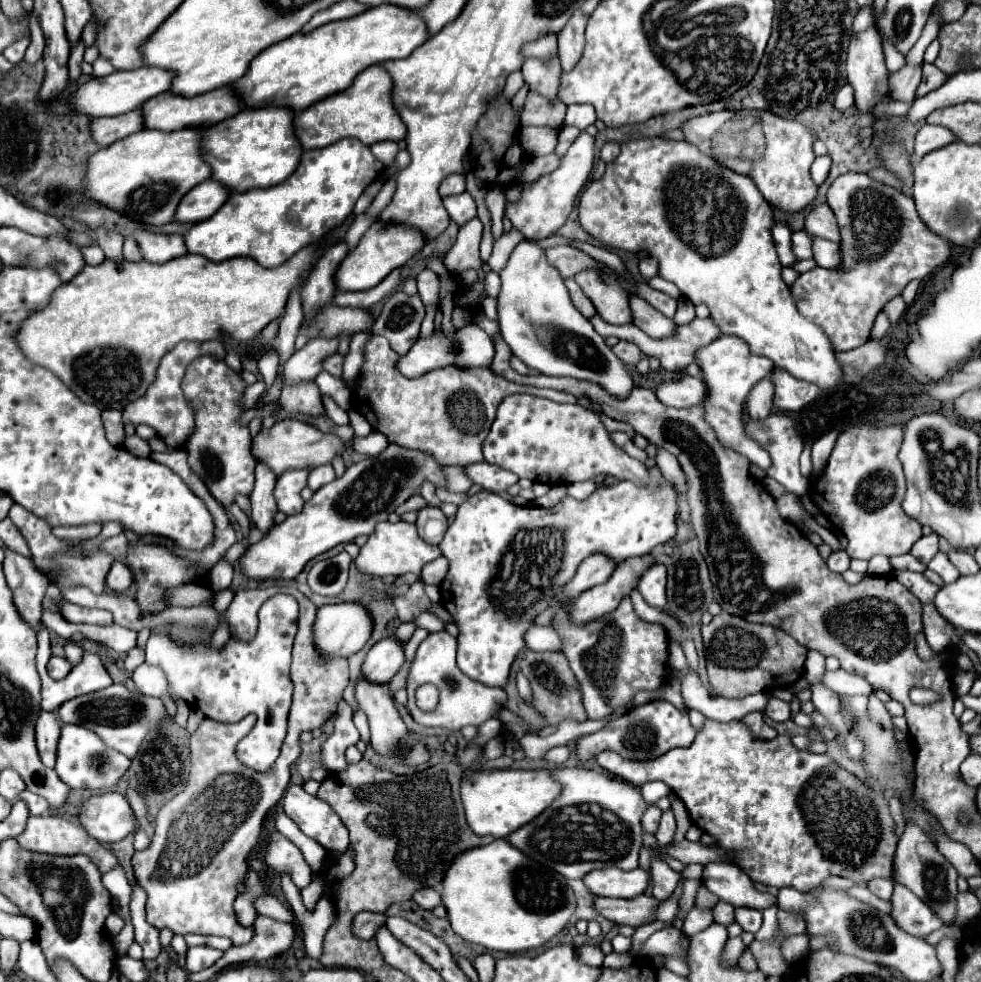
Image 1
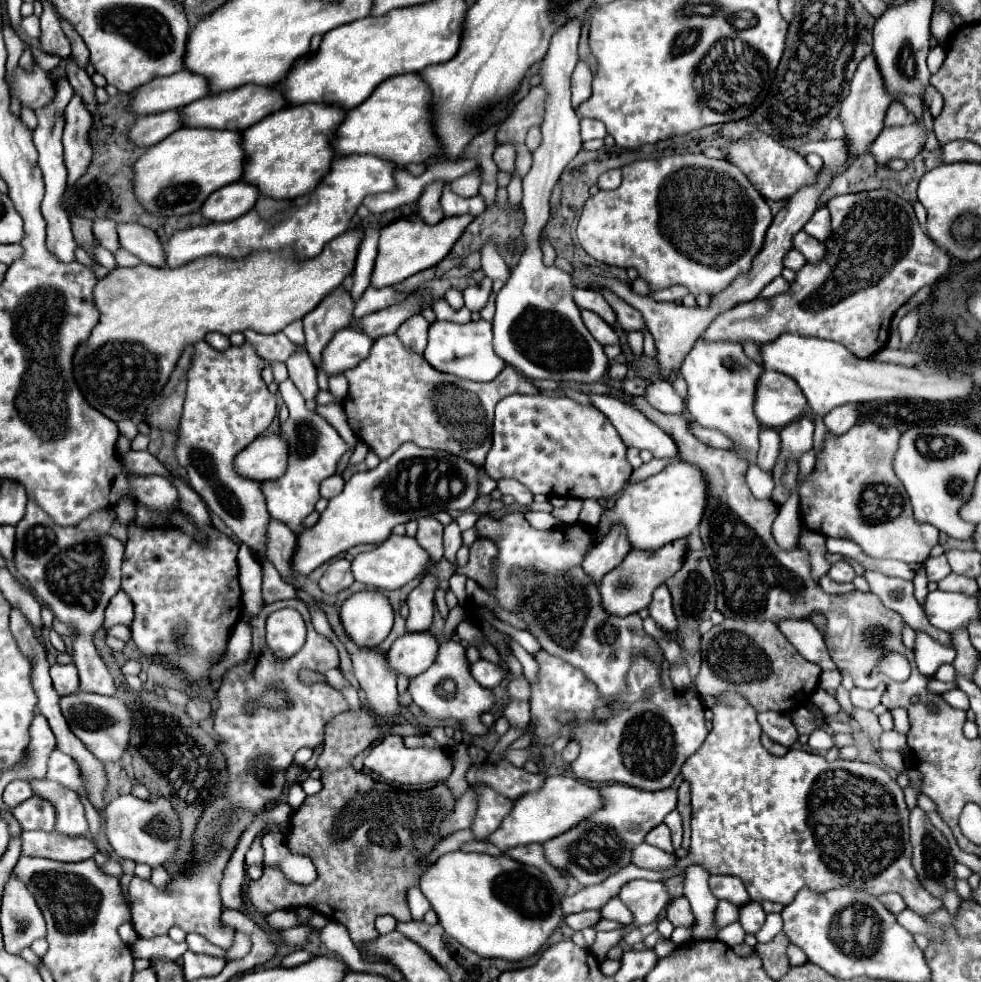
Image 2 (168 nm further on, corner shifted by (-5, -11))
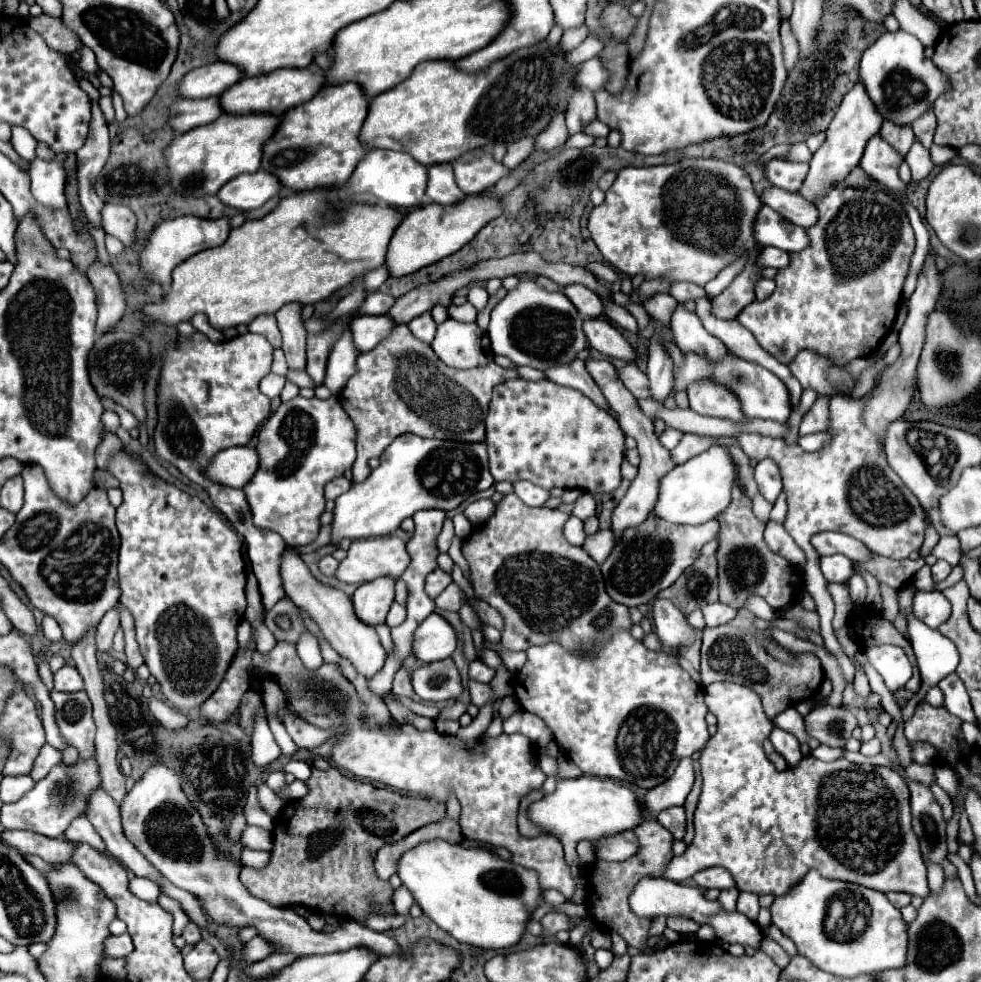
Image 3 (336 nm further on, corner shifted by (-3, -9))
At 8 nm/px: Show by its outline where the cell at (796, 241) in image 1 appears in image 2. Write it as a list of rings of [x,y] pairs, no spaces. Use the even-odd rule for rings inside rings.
[[[789,250],[787,256],[783,258],[783,266],[785,266],[785,268],[791,268],[791,270],[795,270],[795,272],[801,270],[803,264],[807,264],[807,260],[805,260],[805,256],[799,254],[797,250]]]

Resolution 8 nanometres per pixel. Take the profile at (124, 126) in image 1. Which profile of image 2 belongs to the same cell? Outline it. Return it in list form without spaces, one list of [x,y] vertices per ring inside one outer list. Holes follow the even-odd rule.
[[[167,110],[167,112],[159,112],[159,114],[149,114],[149,116],[141,116],[135,126],[131,128],[131,142],[139,144],[139,146],[153,146],[159,144],[161,140],[165,140],[169,134],[173,134],[175,130],[183,128],[183,118],[179,110]]]

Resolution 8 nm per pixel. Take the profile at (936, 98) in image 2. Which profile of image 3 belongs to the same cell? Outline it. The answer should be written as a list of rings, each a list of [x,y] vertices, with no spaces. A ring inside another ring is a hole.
[[[927,110],[921,118],[917,118],[913,124],[913,132],[919,138],[919,142],[923,142],[925,148],[929,148],[933,144],[933,134],[935,134],[935,126],[937,126],[937,118],[933,110]]]

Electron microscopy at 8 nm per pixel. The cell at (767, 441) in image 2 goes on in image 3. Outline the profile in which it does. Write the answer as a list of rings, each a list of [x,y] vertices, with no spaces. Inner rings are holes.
[[[763,458],[757,466],[755,466],[755,480],[759,486],[759,492],[769,500],[775,502],[775,498],[779,496],[783,484],[781,484],[781,472],[779,466],[775,464],[775,460],[771,458]]]

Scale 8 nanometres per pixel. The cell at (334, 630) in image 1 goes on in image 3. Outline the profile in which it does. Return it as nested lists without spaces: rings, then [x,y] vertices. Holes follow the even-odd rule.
[[[377,578],[373,582],[361,584],[351,596],[355,616],[367,626],[385,624],[387,612],[393,604],[393,584],[395,578]]]

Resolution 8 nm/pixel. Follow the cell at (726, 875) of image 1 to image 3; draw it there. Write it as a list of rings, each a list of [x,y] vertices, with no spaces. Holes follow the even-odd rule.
[[[705,868],[701,872],[697,872],[693,876],[693,880],[701,886],[701,888],[717,888],[717,890],[725,890],[725,888],[737,888],[733,876],[725,870],[725,868]]]

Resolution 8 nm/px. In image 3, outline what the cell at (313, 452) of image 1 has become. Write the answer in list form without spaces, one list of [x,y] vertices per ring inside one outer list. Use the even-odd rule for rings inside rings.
[[[253,446],[221,450],[209,464],[207,476],[223,486],[243,488],[259,470],[259,454]]]

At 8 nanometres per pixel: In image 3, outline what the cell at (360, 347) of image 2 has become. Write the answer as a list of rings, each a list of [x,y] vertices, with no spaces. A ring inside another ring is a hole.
[[[355,316],[349,322],[349,332],[353,336],[353,344],[355,348],[365,354],[369,350],[373,350],[393,328],[393,320],[389,320],[389,316]]]

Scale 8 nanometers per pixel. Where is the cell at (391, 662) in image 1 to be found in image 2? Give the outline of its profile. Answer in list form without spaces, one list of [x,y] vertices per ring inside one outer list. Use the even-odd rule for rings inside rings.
[[[431,630],[407,632],[393,642],[387,658],[395,674],[415,678],[435,662],[437,650],[439,640]]]

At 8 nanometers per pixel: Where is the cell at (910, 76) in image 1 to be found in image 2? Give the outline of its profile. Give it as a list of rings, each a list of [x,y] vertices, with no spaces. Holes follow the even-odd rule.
[[[893,102],[887,110],[887,116],[885,116],[885,126],[889,128],[899,128],[899,126],[907,126],[915,120],[915,116],[911,112],[905,110],[905,106],[901,102]]]

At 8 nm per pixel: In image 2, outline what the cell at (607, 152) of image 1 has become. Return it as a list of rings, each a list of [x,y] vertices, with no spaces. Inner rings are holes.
[[[621,170],[605,172],[603,176],[599,176],[599,182],[597,182],[597,186],[601,190],[615,190],[615,188],[619,188],[619,184],[621,184]]]

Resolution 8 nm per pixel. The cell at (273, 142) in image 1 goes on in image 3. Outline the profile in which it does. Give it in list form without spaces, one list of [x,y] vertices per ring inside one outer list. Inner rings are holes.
[[[353,82],[323,86],[309,102],[283,114],[273,138],[263,146],[261,170],[275,174],[281,186],[295,192],[343,186],[367,150],[359,142],[359,128],[367,116],[367,106],[369,98]]]

